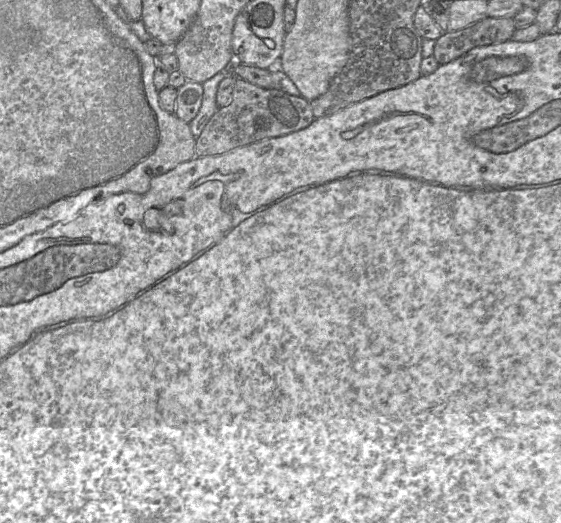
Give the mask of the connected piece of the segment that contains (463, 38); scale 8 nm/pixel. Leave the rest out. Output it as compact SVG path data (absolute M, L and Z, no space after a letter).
M486 17L463 29L443 32L435 42L433 56L440 65L447 64L472 48L511 40L515 30L513 18Z

